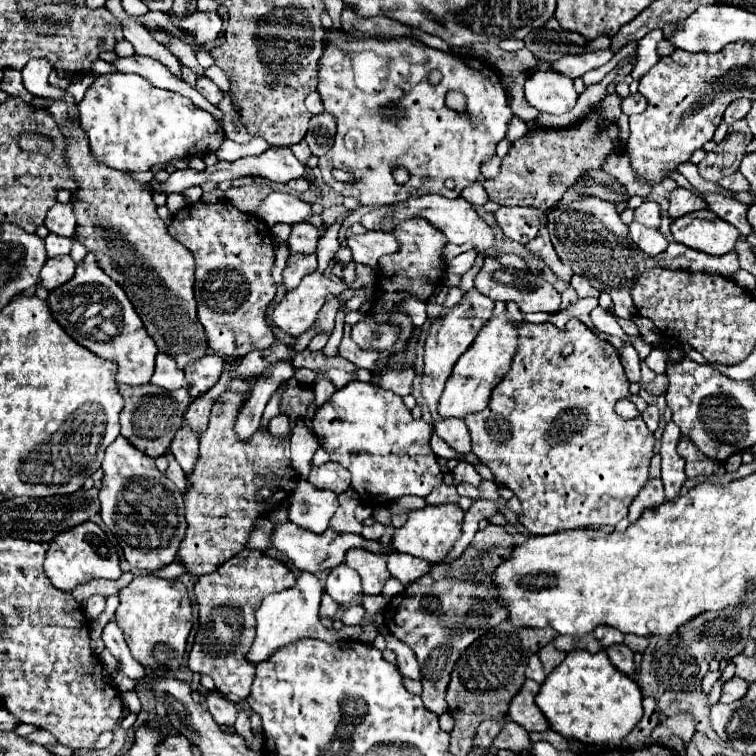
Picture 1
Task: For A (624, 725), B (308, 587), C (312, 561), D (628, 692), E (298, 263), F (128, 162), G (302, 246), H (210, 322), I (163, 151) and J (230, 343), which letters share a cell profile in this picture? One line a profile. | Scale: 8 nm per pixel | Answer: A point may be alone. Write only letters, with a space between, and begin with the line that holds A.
A D
B
C
E
F I
G
H J

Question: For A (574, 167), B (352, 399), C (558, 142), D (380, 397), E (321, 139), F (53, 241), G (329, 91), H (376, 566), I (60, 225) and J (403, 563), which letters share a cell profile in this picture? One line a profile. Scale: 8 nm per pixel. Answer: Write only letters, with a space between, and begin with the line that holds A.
A C
B D
E
F
G
H
I
J

